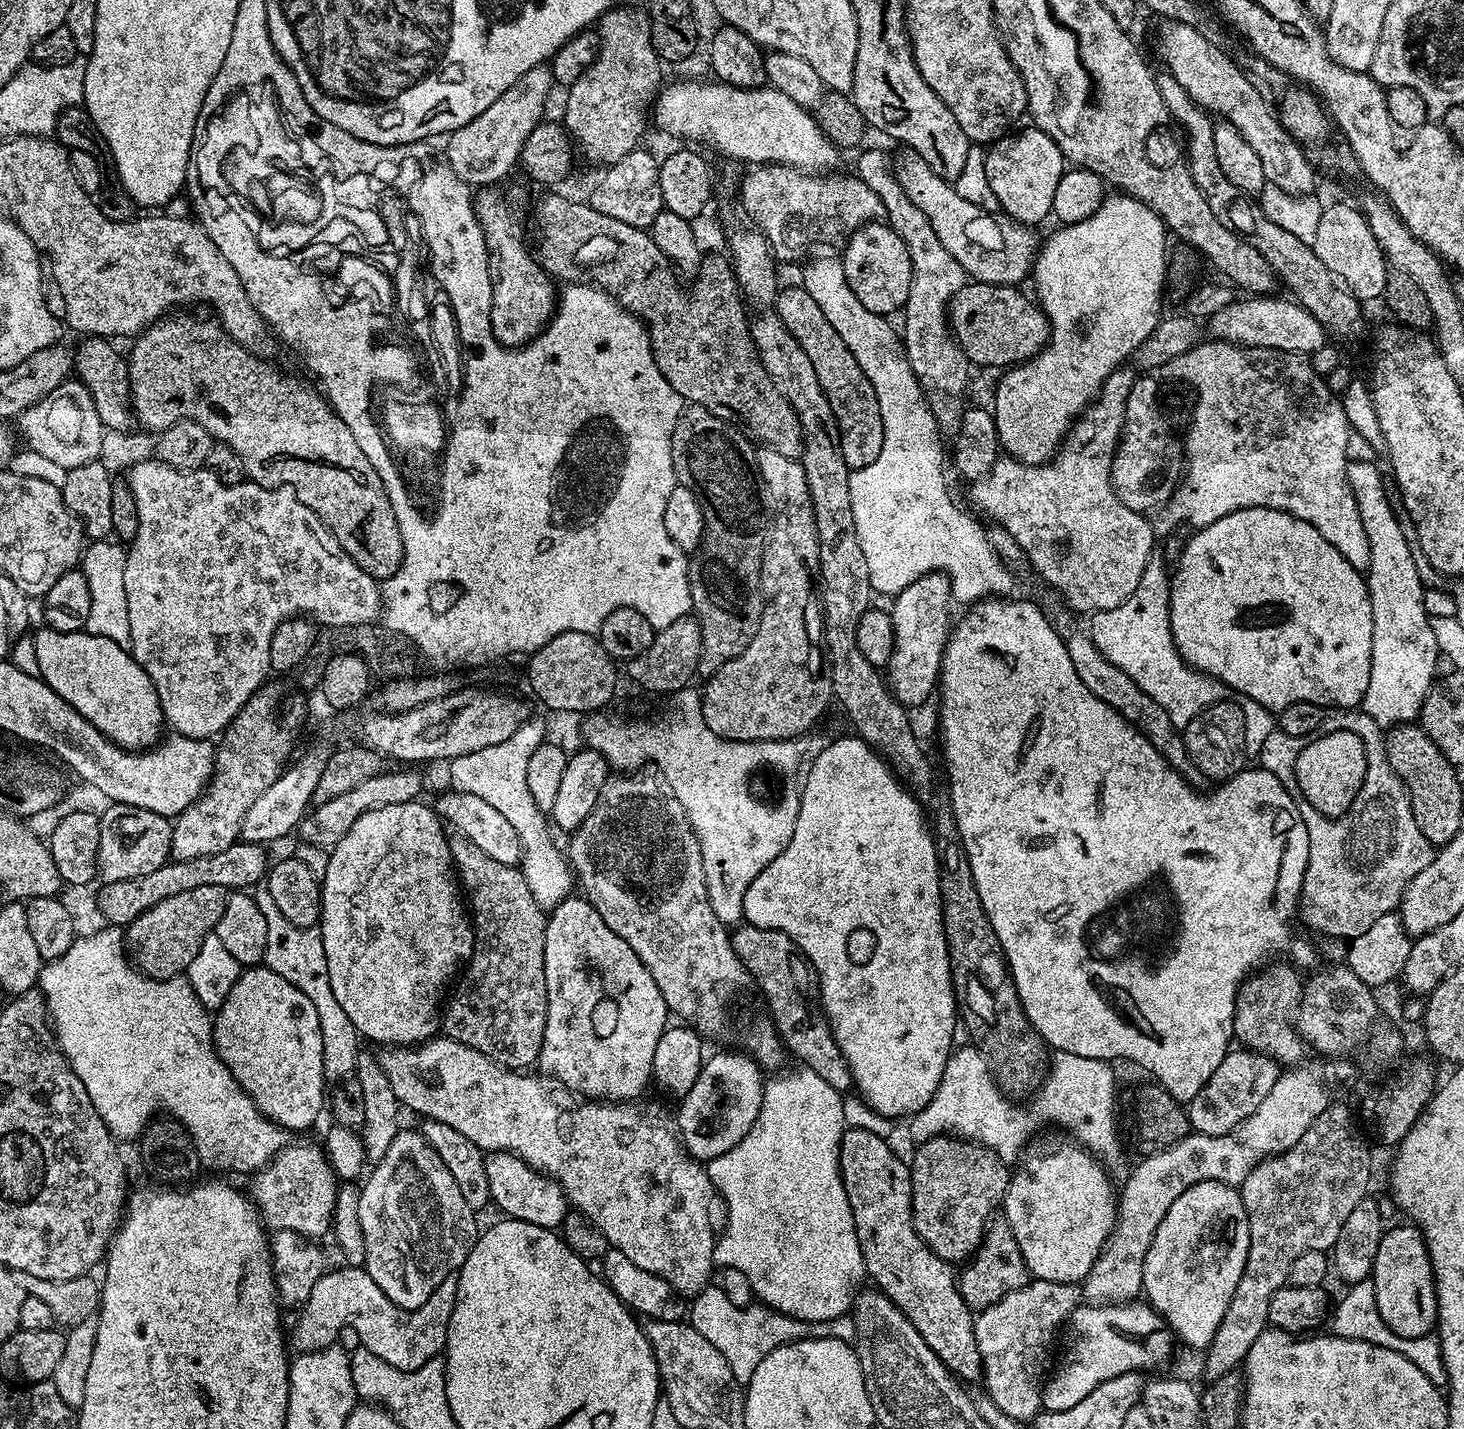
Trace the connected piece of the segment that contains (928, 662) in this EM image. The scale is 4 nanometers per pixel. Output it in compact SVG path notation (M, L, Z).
M931 572L918 578L918 582L903 585L893 600L896 601L890 605L890 611L894 642L886 665L886 679L897 702L909 710L915 710L931 696L933 699L938 688L940 663L953 619L952 587L943 572Z

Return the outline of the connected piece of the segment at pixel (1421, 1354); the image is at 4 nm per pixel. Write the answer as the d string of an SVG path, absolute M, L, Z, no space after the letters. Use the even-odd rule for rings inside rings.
M1371 1279L1358 1281L1357 1284L1351 1285L1347 1290L1349 1292L1337 1304L1335 1301L1334 1311L1330 1316L1330 1324L1332 1320L1331 1335L1386 1346L1390 1350L1402 1354L1402 1358L1410 1358L1410 1362L1414 1362L1414 1366L1418 1366L1418 1370L1422 1370L1422 1374L1426 1374L1426 1378L1430 1378L1430 1382L1434 1382L1437 1386L1447 1385L1446 1366L1442 1358L1439 1339L1435 1335L1402 1338L1398 1334L1394 1334L1394 1330L1390 1330L1390 1326L1386 1326L1386 1322L1382 1322L1382 1318L1378 1314Z

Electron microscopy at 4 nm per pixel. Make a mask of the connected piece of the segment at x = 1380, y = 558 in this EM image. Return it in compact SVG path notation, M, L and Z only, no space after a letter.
M1352 458L1348 461L1346 478L1350 482L1354 502L1358 502L1357 513L1362 514L1362 530L1366 530L1366 542L1370 542L1370 566L1366 570L1366 579L1374 614L1374 646L1370 650L1370 682L1366 685L1362 710L1381 729L1391 730L1398 724L1411 724L1419 717L1426 694L1438 676L1436 663L1441 663L1442 657L1434 638L1429 613L1424 613L1426 585L1420 580L1417 560L1410 550L1406 534L1402 534L1402 526L1398 526L1394 510L1390 510L1389 489L1384 488L1379 470L1368 460Z

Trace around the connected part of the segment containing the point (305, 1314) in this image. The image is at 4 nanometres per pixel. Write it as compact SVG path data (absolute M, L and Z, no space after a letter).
M343 1267L336 1268L333 1272L332 1269L325 1271L324 1276L318 1278L318 1282L314 1282L314 1290L310 1290L308 1301L299 1309L300 1317L297 1318L296 1325L292 1328L292 1336L290 1332L290 1344L291 1347L292 1344L296 1347L297 1353L316 1352L319 1348L329 1348L337 1343L340 1331L346 1327L363 1330L366 1333L367 1343L374 1352L388 1354L392 1348L391 1362L394 1367L403 1372L418 1370L423 1364L433 1360L437 1354L443 1353L450 1326L450 1314L454 1314L454 1302L458 1294L458 1275L447 1276L434 1290L434 1294L430 1294L430 1298L421 1308L409 1310L393 1307L390 1298L382 1294L378 1282L374 1282L374 1278L370 1278L370 1274L363 1267Z

